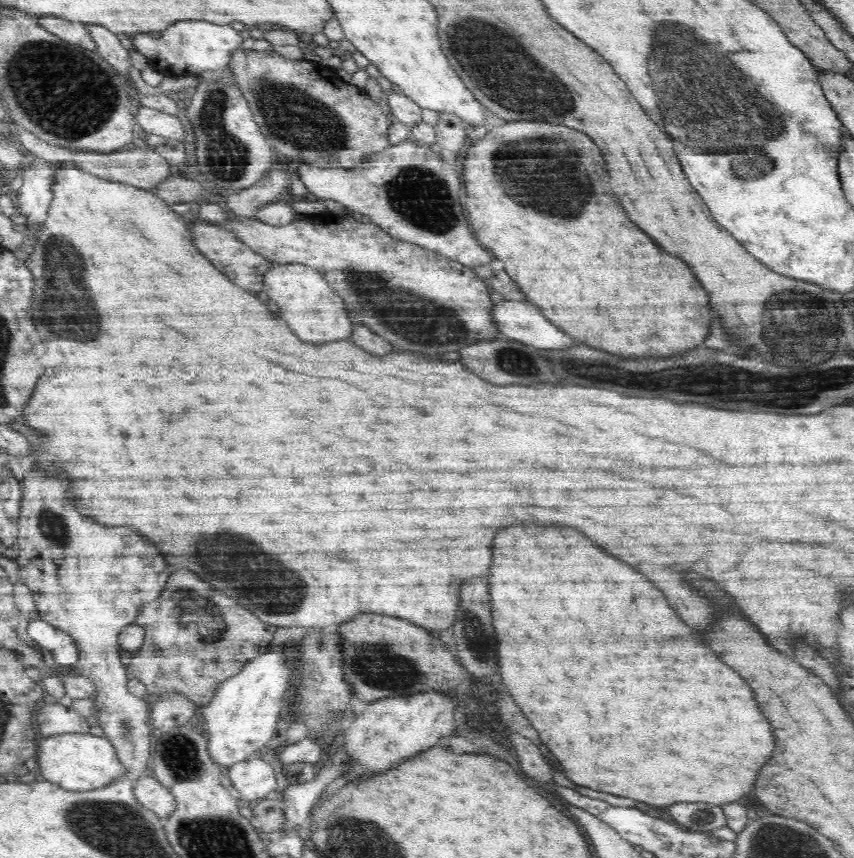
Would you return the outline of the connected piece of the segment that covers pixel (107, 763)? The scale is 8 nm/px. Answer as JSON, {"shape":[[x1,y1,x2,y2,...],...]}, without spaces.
{"shape":[[96,730,88,733,66,732,44,737,39,744,36,760,39,764,38,776,42,776,41,779,54,782,64,790,78,792,114,785,116,781,124,780,129,773,111,739]]}

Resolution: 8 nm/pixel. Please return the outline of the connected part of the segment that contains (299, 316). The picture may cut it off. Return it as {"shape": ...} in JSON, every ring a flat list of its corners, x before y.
{"shape":[[276,264,264,275,263,290,266,290,270,300,278,304,280,316,302,342,324,344,334,340,348,340,355,330,342,298,313,268,300,264]]}

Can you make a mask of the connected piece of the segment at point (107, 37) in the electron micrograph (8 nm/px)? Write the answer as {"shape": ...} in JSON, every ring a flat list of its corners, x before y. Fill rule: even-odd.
{"shape":[[86,24,90,36,96,43,96,51,121,75,126,75,129,64,129,51,122,46,118,36,102,24]]}

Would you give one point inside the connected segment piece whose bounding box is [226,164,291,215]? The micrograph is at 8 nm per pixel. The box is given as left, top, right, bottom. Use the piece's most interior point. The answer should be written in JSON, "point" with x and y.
{"point":[277,179]}

